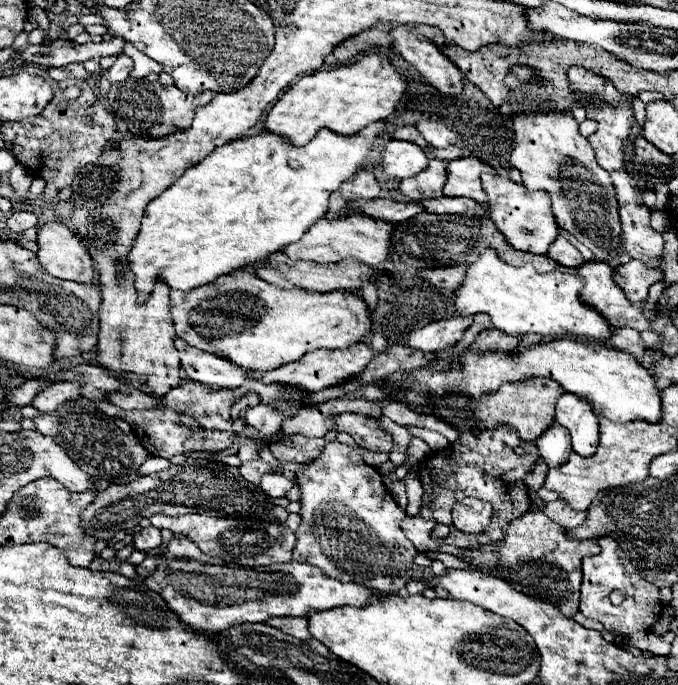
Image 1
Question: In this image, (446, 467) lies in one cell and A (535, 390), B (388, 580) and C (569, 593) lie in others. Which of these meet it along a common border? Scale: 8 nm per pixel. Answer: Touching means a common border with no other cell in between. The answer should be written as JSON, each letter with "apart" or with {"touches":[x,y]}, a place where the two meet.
{"A":{"touches":[497,426]},"B":{"touches":[406,535]},"C":{"touches":[515,519]}}

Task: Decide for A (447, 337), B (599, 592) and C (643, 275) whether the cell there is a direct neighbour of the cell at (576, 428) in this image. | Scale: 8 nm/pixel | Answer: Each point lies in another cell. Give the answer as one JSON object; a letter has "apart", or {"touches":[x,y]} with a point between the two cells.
{"A":"apart","B":"apart","C":"apart"}

